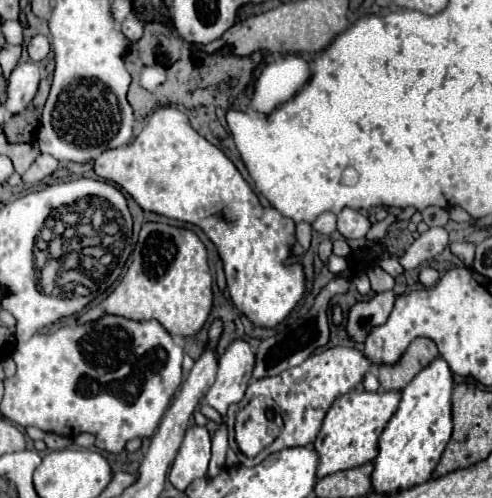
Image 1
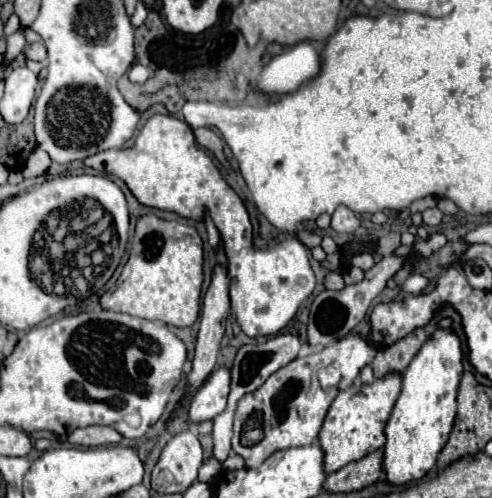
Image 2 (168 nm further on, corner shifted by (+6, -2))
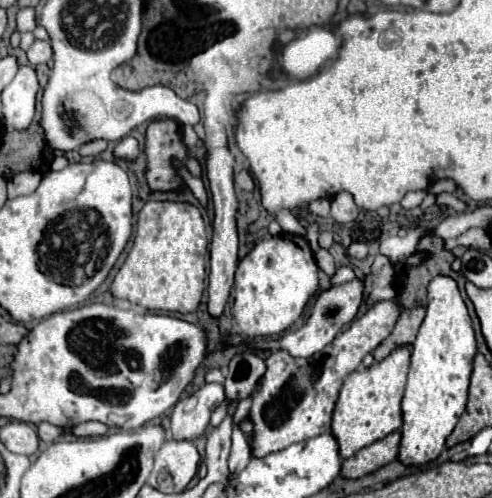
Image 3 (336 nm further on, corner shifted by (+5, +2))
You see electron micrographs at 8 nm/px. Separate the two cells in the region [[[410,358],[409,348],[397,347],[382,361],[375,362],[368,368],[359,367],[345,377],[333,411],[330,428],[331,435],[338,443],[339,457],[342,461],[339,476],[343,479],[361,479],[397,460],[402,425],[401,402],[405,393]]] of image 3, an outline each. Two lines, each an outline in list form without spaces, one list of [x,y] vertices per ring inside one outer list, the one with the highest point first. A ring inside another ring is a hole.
[[[397,347],[382,361],[375,362],[368,368],[359,367],[345,377],[330,428],[331,435],[338,443],[341,461],[353,457],[358,450],[384,439],[390,433],[401,430],[401,402],[405,393],[410,358],[409,348]]]
[[[401,430],[390,433],[372,445],[367,445],[341,462],[339,476],[346,480],[356,480],[378,471],[388,463],[397,460]]]

